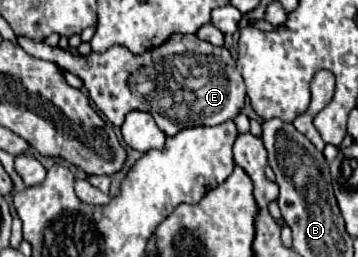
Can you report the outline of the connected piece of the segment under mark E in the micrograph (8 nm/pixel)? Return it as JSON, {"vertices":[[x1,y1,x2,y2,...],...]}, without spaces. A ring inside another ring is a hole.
{"vertices":[[18,35,18,45,28,55,52,61,60,69,78,75,84,81,90,99,114,125,122,125,126,113,140,109,148,111,166,135,176,135,186,127,220,125,238,115,244,107,246,87,236,69,236,59,224,45,214,47,196,35,172,35,166,43,144,55,134,55,126,47,110,47,104,53,92,51,88,55,78,55,70,49,50,47,46,41,34,41,24,35],[158,63,172,65,160,67]]}

